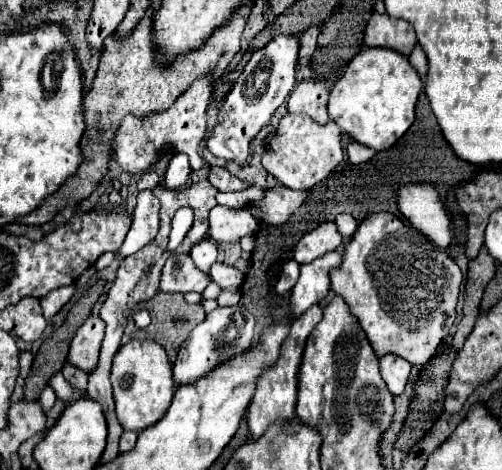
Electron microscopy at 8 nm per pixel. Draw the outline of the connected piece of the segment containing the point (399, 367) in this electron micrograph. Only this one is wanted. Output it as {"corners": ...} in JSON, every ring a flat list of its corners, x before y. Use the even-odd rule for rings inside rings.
{"corners":[[385,354,379,358,379,368,381,368,381,378,385,380,389,392,395,396,401,394,409,380,411,364,397,354]]}

